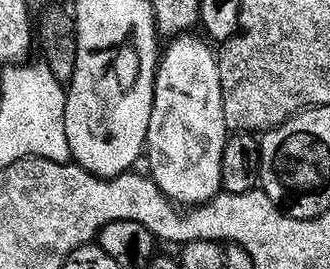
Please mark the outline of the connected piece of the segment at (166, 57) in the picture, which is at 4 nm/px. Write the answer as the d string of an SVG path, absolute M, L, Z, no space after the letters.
M179 34L162 51L159 66L155 70L153 106L149 114L149 130L145 145L146 171L168 198L183 206L207 203L221 188L221 156L229 129L225 122L225 110L221 106L221 74L216 53L202 35Z

